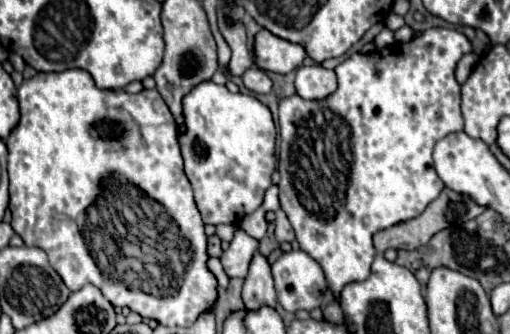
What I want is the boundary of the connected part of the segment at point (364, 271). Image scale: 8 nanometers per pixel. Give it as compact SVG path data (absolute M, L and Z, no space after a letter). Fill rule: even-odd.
M432 27L422 31L418 37L412 37L408 43L394 43L390 47L378 49L374 53L354 53L348 59L344 59L334 71L336 77L340 77L340 87L328 95L326 99L320 101L304 101L300 95L292 95L280 101L280 137L282 137L282 145L280 145L280 159L278 159L278 173L280 173L280 207L282 211L288 215L294 231L296 231L296 239L300 243L300 249L306 251L312 259L316 259L320 263L320 267L324 269L326 281L330 285L330 289L334 291L336 297L340 297L340 289L348 283L348 281L364 281L370 273L370 265L372 265L372 257L376 255L376 249L372 245L372 235L398 225L402 221L414 219L418 217L444 189L444 183L440 181L438 173L434 171L434 161L432 161L432 151L438 139L446 137L452 131L462 131L464 127L464 119L460 113L460 85L454 77L454 69L456 63L460 61L460 57L464 53L470 53L472 45L468 41L468 37L456 29L450 27Z

